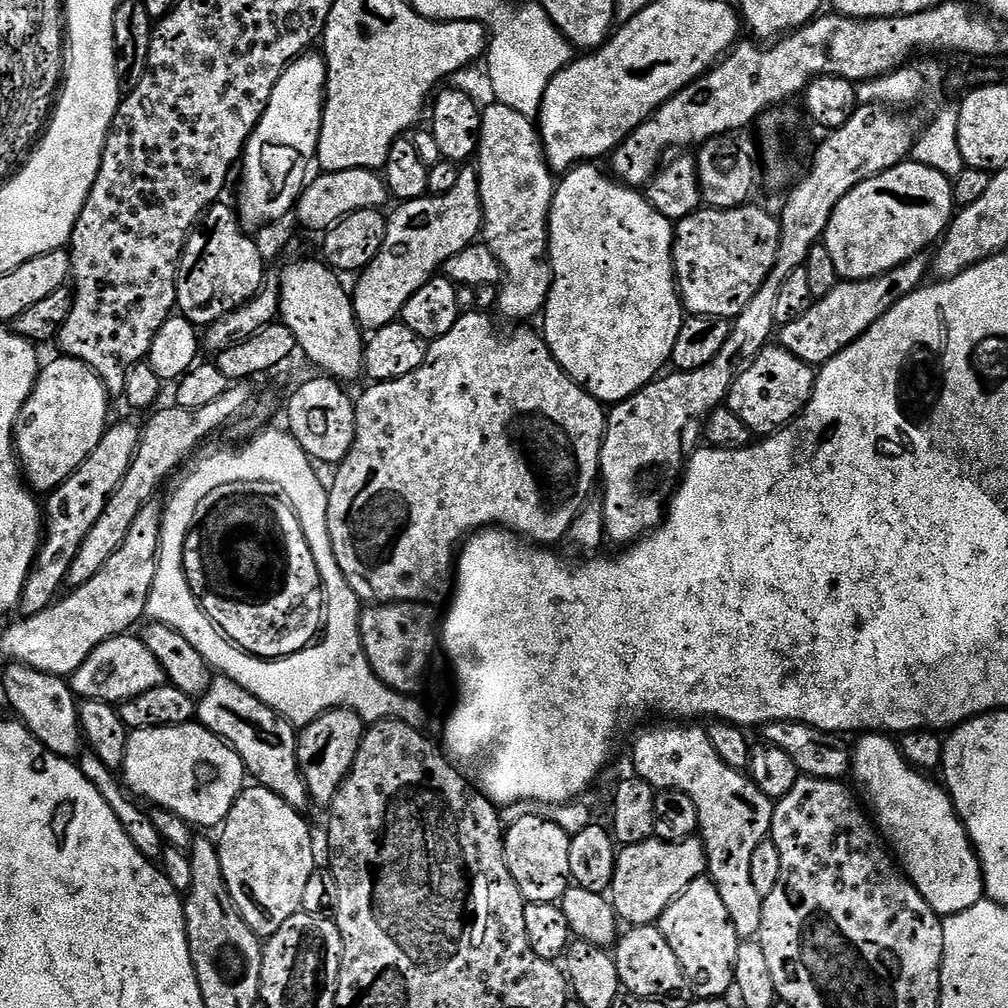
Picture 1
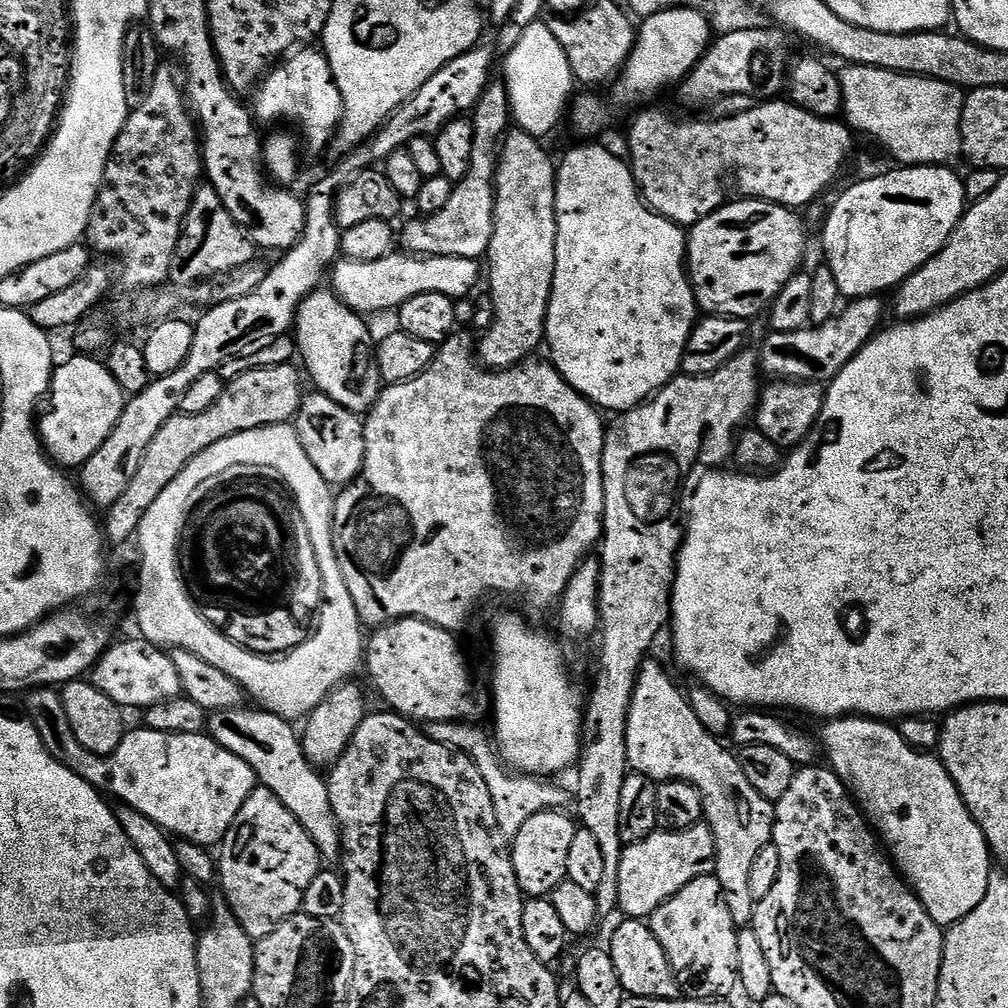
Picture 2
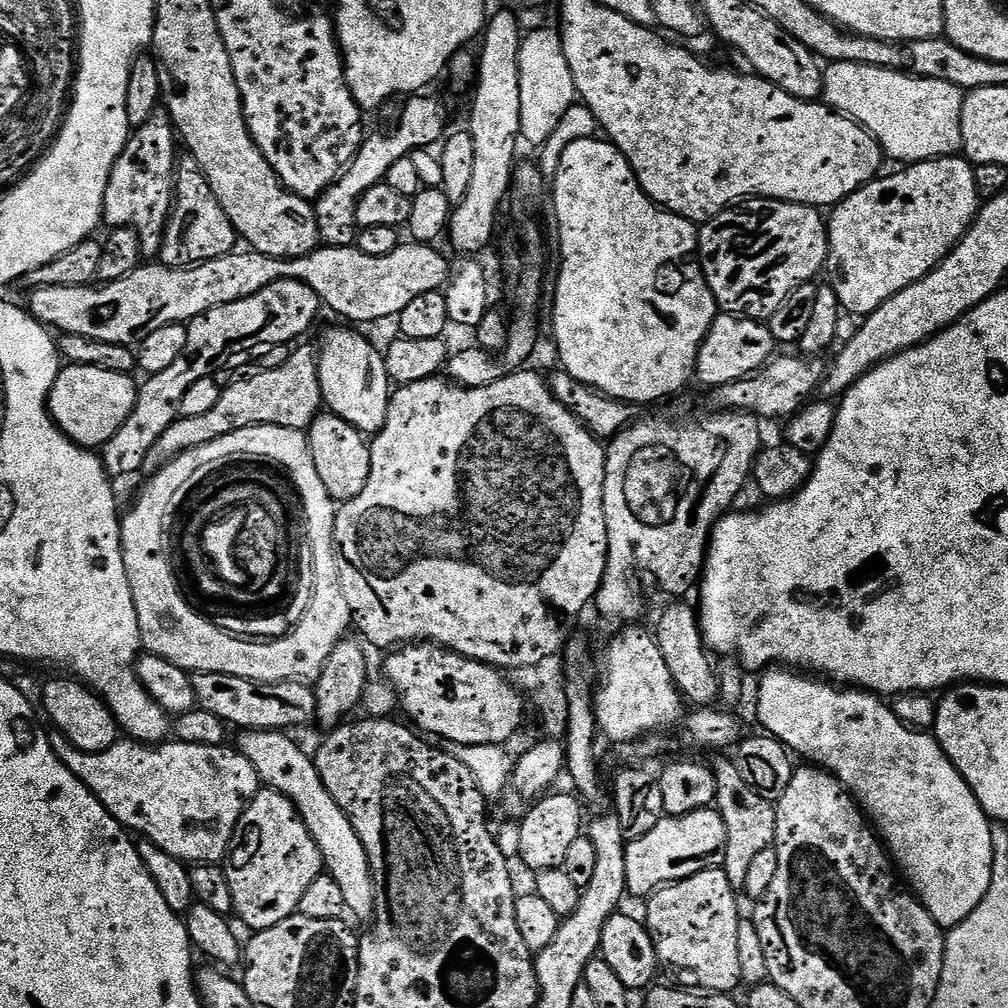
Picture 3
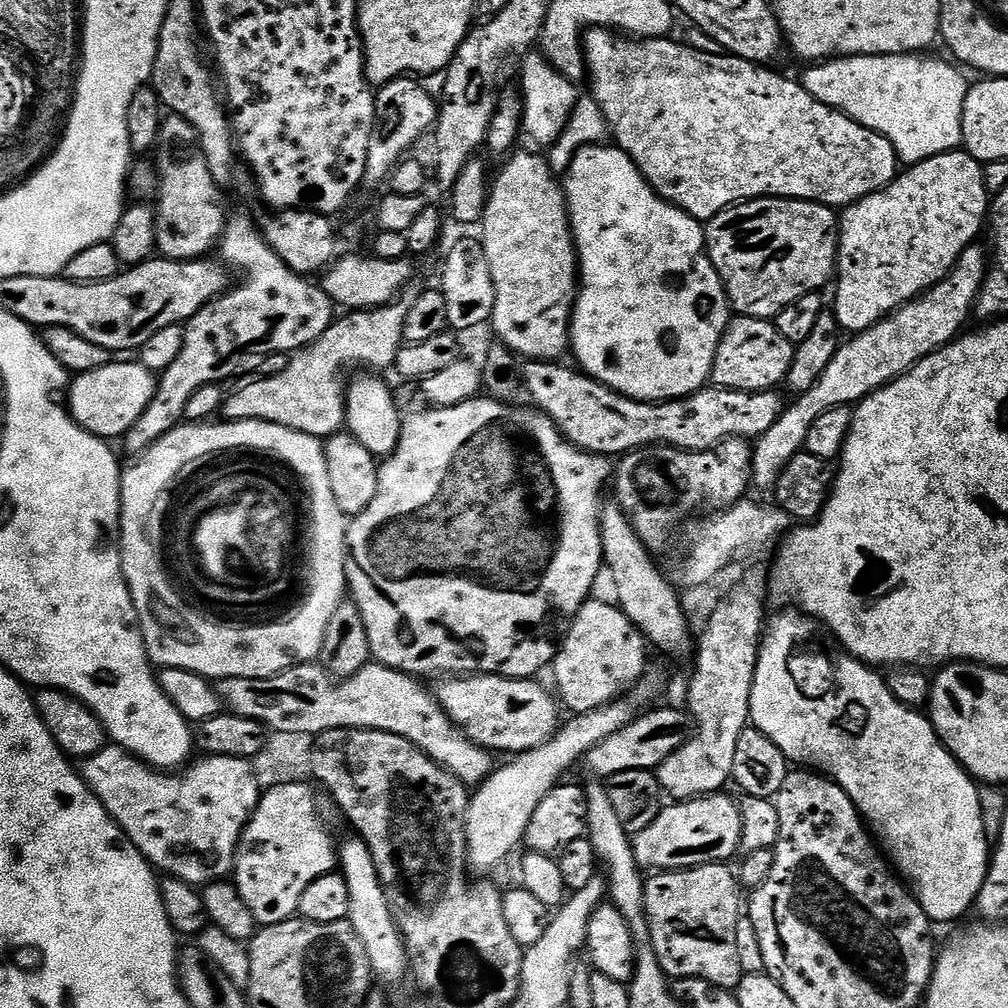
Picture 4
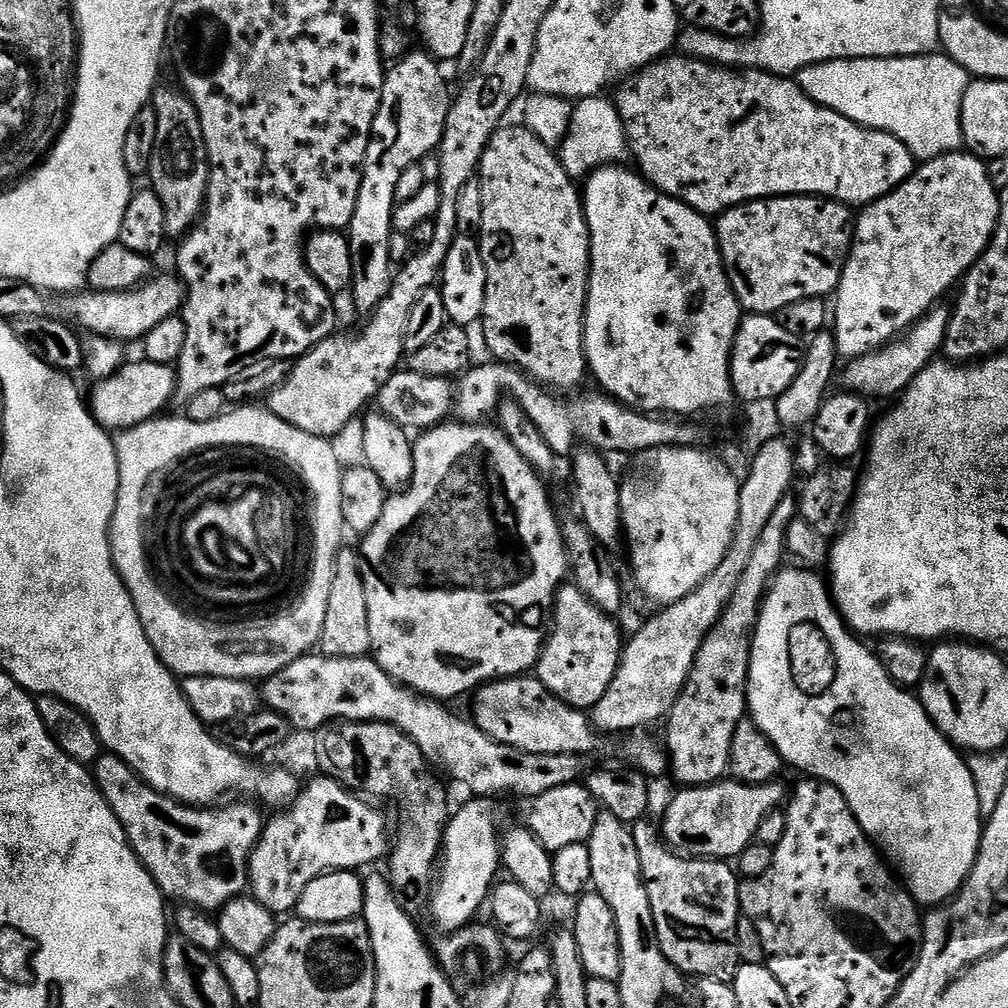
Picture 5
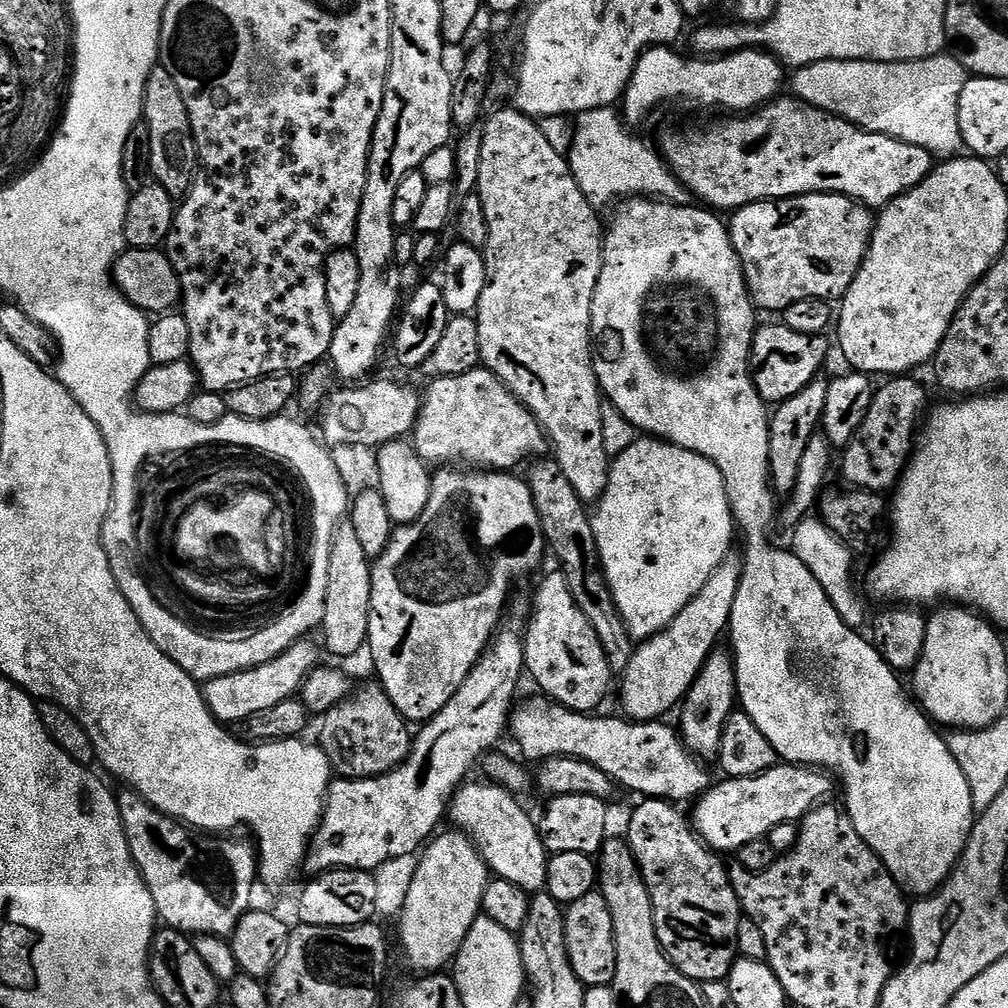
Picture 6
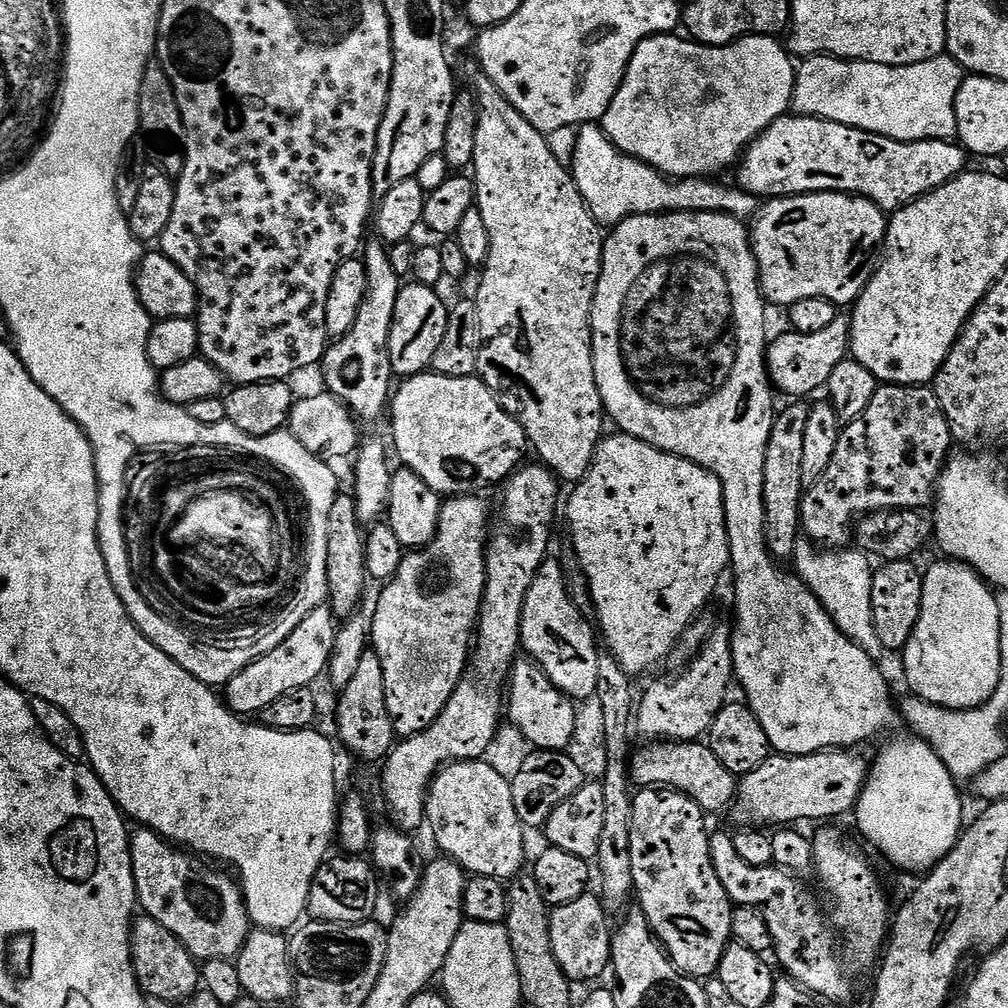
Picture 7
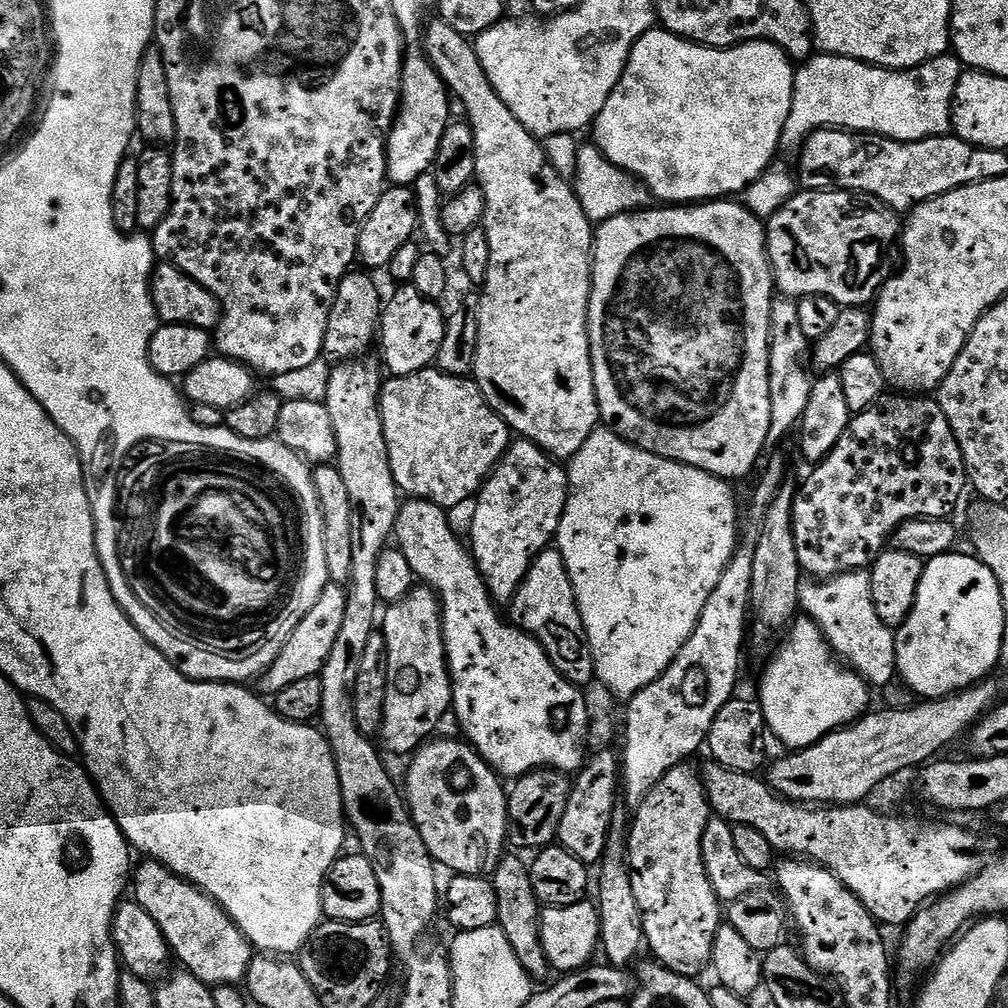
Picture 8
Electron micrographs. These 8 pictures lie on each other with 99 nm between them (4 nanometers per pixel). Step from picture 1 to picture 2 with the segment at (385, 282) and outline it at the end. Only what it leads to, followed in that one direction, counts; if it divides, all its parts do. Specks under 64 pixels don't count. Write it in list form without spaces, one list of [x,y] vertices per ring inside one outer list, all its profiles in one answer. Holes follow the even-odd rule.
[[[503,82],[489,83],[488,88],[478,98],[475,108],[470,113],[470,119],[474,126],[474,154],[470,162],[470,170],[463,178],[455,181],[450,202],[442,206],[434,214],[425,216],[417,215],[417,220],[412,220],[402,232],[402,244],[409,253],[421,256],[461,256],[471,260],[480,260],[487,257],[490,238],[494,234],[494,202],[496,201],[496,157],[500,154],[501,143],[509,131],[510,121],[512,120],[512,103],[508,100],[508,88]]]

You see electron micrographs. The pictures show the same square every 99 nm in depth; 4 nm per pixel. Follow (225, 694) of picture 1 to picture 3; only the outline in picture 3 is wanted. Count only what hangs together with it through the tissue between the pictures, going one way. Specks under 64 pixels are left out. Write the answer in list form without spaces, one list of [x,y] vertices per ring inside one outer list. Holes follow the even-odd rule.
[[[257,728],[241,731],[234,741],[235,747],[254,766],[260,776],[261,785],[281,792],[296,808],[302,818],[306,830],[310,830],[310,838],[318,846],[324,859],[324,872],[338,882],[342,894],[346,898],[346,909],[353,912],[360,920],[371,921],[376,910],[376,887],[372,885],[370,862],[366,858],[366,846],[362,846],[362,838],[358,838],[358,830],[350,826],[350,818],[334,802],[330,790],[322,782],[316,769],[315,759],[308,756],[291,740],[284,730],[267,732]]]

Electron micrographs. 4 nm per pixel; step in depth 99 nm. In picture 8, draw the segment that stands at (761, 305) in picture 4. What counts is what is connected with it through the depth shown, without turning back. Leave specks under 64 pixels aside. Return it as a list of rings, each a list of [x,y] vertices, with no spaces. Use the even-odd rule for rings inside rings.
[[[800,190],[792,196],[786,206],[779,208],[774,215],[767,217],[766,235],[768,238],[768,262],[772,266],[772,279],[777,293],[789,298],[799,298],[801,296],[825,296],[841,306],[868,306],[875,301],[879,291],[884,287],[885,280],[890,275],[888,269],[888,255],[892,252],[892,247],[897,247],[902,236],[902,220],[891,208],[887,208],[880,200],[867,196],[864,192],[842,192],[839,190]]]

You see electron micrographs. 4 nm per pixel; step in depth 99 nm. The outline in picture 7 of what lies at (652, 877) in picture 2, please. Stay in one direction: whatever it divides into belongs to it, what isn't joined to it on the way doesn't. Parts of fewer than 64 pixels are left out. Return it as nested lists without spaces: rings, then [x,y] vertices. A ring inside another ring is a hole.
[[[852,750],[815,752],[813,756],[773,754],[758,770],[739,781],[734,801],[736,824],[740,826],[796,826],[799,820],[832,822],[835,816],[853,811],[868,783],[869,761]]]

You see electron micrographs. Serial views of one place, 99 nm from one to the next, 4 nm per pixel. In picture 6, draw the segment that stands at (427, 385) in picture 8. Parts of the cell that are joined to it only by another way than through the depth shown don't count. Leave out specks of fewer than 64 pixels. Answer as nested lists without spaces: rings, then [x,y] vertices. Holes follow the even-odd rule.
[[[451,376],[450,378],[435,378],[428,388],[428,396],[421,403],[420,416],[416,419],[414,429],[414,447],[420,457],[436,466],[444,466],[452,459],[477,460],[477,465],[488,470],[515,469],[516,460],[524,460],[527,456],[536,458],[546,448],[546,433],[540,428],[538,421],[527,414],[522,414],[522,405],[503,384],[468,384],[468,376]]]

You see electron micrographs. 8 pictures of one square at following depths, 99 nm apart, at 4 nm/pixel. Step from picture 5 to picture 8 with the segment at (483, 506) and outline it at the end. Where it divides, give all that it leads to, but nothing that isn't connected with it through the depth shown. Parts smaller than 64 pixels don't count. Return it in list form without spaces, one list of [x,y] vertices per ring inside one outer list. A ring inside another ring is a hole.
[[[427,586],[413,587],[411,592],[406,594],[406,598],[402,598],[397,604],[387,605],[386,611],[382,616],[382,631],[386,638],[386,650],[388,651],[388,669],[386,670],[386,702],[384,703],[384,717],[382,718],[382,726],[378,733],[378,744],[381,749],[389,757],[392,756],[404,756],[403,758],[411,757],[412,753],[425,743],[433,735],[432,732],[440,724],[440,719],[444,715],[449,715],[452,707],[452,679],[448,673],[448,660],[444,656],[444,635],[442,634],[442,622],[440,621],[440,601],[435,592]]]

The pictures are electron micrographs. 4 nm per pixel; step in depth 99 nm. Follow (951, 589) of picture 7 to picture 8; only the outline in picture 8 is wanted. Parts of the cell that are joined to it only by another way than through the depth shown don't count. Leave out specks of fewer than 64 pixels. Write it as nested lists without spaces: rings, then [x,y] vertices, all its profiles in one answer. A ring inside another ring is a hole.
[[[953,550],[944,556],[927,561],[924,565],[922,578],[918,582],[918,594],[914,598],[914,606],[910,610],[910,614],[906,618],[904,625],[901,628],[895,629],[896,670],[899,679],[907,687],[911,688],[917,697],[938,700],[942,696],[953,696],[955,692],[963,692],[971,684],[976,684],[979,680],[991,677],[993,675],[992,671],[998,668],[1000,664],[1002,642],[1006,638],[1006,632],[1004,632],[1004,612],[1006,612],[1006,606],[1002,602],[998,578],[994,578],[994,574],[975,555],[969,554],[969,556],[963,556],[960,550]]]

